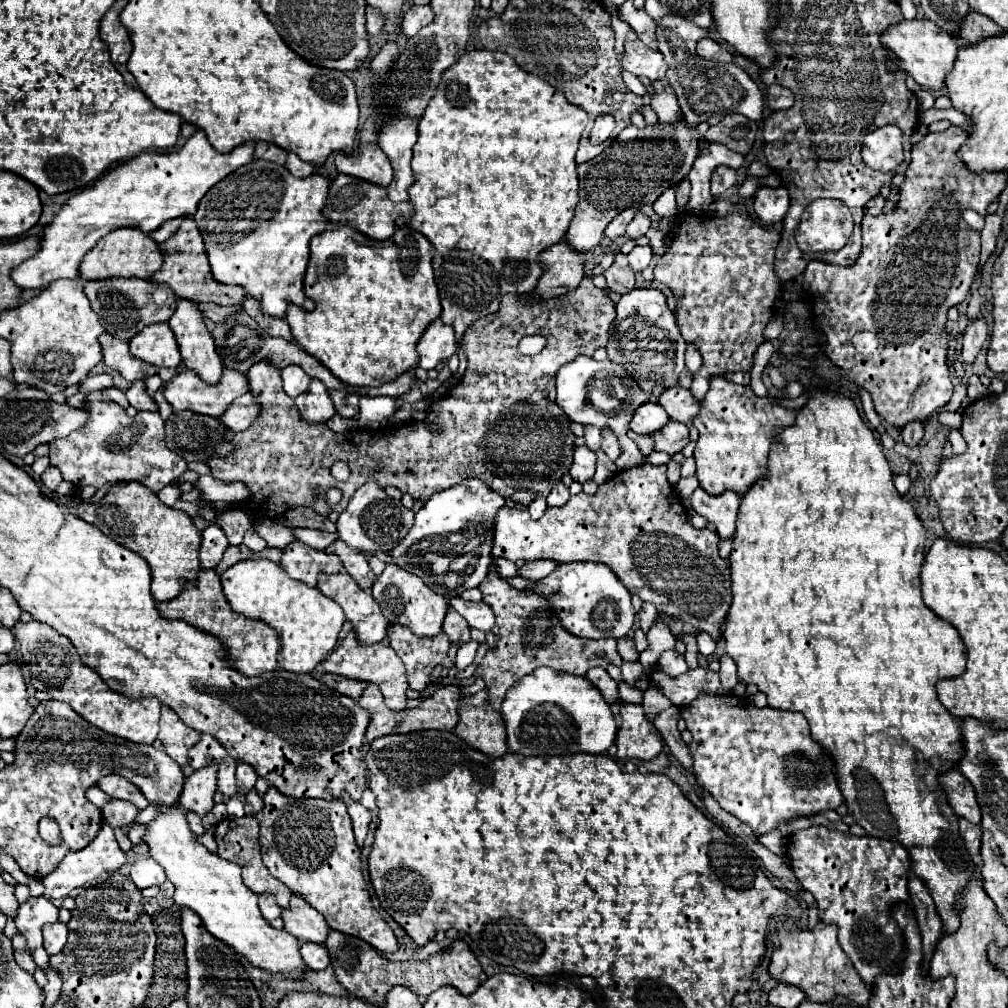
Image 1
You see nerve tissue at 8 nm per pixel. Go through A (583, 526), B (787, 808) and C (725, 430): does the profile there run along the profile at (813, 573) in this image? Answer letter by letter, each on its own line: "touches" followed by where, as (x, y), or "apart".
A: touches (731, 590)
B: touches (816, 742)
C: touches (770, 451)

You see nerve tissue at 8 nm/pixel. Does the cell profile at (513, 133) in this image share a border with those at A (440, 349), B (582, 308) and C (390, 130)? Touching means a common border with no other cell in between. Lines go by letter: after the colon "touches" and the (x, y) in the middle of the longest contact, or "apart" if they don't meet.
A: touches (449, 325)
B: touches (494, 311)
C: touches (410, 162)

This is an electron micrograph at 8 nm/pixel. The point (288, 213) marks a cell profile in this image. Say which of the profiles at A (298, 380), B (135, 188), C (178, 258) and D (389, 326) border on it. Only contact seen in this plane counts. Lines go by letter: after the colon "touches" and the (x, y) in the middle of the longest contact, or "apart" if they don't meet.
A: apart
B: touches (216, 183)
C: touches (209, 262)
D: touches (303, 278)

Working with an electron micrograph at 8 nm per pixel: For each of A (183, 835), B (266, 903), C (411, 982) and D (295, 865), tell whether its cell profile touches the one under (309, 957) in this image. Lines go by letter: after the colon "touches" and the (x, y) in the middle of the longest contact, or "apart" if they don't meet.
A: touches (302, 957)
B: apart
C: touches (328, 953)
D: apart

